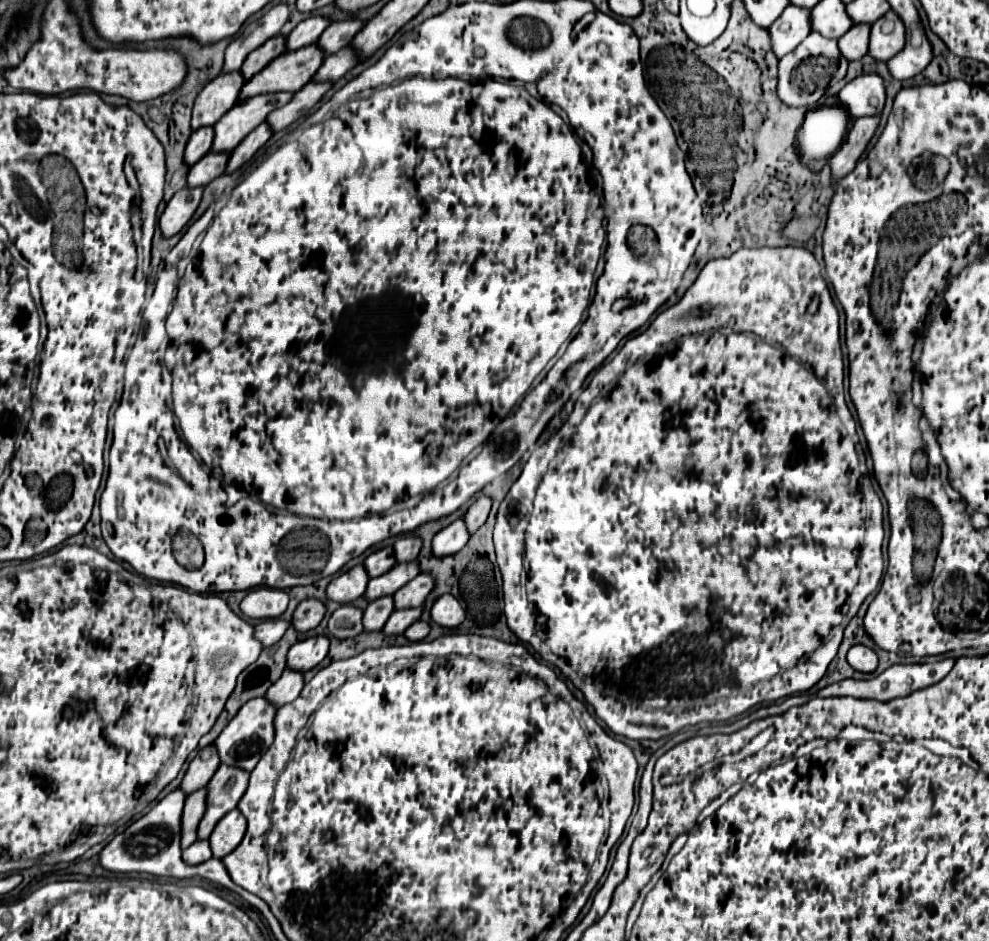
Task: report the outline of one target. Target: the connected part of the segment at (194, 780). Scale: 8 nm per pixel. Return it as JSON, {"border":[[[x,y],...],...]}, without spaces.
{"border":[[[213,744],[199,750],[199,754],[189,762],[189,768],[183,776],[179,790],[189,794],[189,792],[195,792],[199,788],[205,788],[205,784],[211,780],[217,766],[219,766],[219,756],[217,756],[217,750],[213,748]]]}

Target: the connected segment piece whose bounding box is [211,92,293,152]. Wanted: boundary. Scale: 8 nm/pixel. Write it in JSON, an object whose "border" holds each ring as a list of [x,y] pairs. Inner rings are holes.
{"border":[[[275,92],[253,96],[243,104],[235,104],[213,128],[215,138],[211,152],[231,152],[253,128],[265,122],[267,114],[285,106],[293,94],[289,92]]]}

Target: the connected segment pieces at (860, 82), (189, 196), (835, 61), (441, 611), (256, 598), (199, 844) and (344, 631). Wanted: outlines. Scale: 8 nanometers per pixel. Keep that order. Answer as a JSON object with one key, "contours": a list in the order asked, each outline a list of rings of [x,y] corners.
{"contours":[[[[863,74],[845,84],[839,92],[839,104],[849,112],[853,120],[863,116],[875,116],[885,104],[885,86],[881,76]]],[[[183,188],[167,202],[167,208],[159,218],[159,228],[165,238],[175,236],[191,220],[193,212],[199,206],[201,192],[203,188]]],[[[811,32],[791,54],[779,60],[779,82],[777,82],[777,96],[787,106],[817,106],[823,98],[825,90],[843,80],[847,72],[847,60],[841,56],[837,48],[837,40],[823,38],[817,32]]],[[[445,594],[445,596],[439,596],[433,602],[431,620],[437,622],[439,626],[455,628],[455,626],[459,626],[465,620],[465,610],[461,608],[461,604],[459,604],[459,600],[455,596]]],[[[257,588],[243,598],[239,608],[247,618],[261,620],[261,618],[279,618],[287,610],[287,604],[289,596],[283,590]]],[[[195,840],[187,850],[183,850],[183,860],[187,864],[201,864],[211,858],[211,848],[207,840]]],[[[351,604],[339,606],[331,614],[327,628],[329,628],[331,636],[335,636],[335,638],[353,638],[353,636],[357,636],[357,634],[363,632],[361,616],[363,616],[361,608],[355,608]]]]}

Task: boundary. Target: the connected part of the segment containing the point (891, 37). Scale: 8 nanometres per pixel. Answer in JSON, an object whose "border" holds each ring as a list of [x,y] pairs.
{"border":[[[887,12],[871,24],[869,34],[869,56],[875,60],[889,60],[905,44],[905,26],[895,12]]]}

